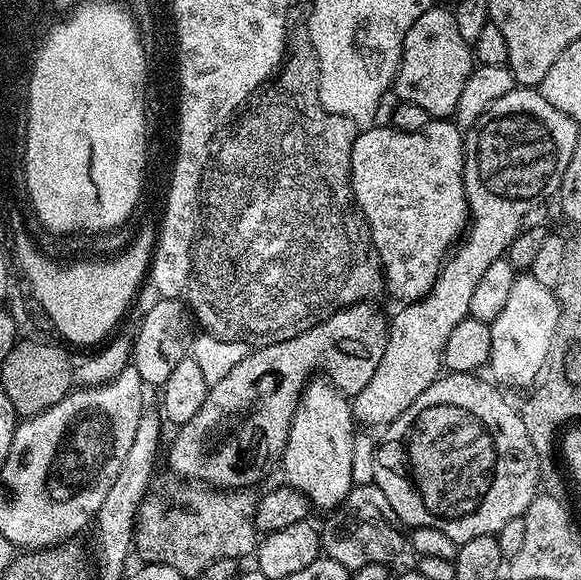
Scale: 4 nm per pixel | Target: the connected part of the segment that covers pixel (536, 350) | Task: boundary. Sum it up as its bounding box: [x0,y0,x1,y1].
[487,272,562,390]

